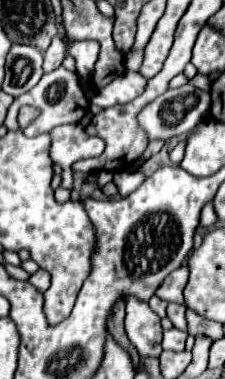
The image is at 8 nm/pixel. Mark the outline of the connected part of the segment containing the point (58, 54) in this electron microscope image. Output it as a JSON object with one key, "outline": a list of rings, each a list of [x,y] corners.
{"outline":[[[55,37],[49,45],[49,49],[45,51],[45,63],[43,63],[43,71],[49,73],[49,71],[55,71],[57,67],[61,67],[63,59],[65,59],[65,43],[61,41],[61,37]]]}

